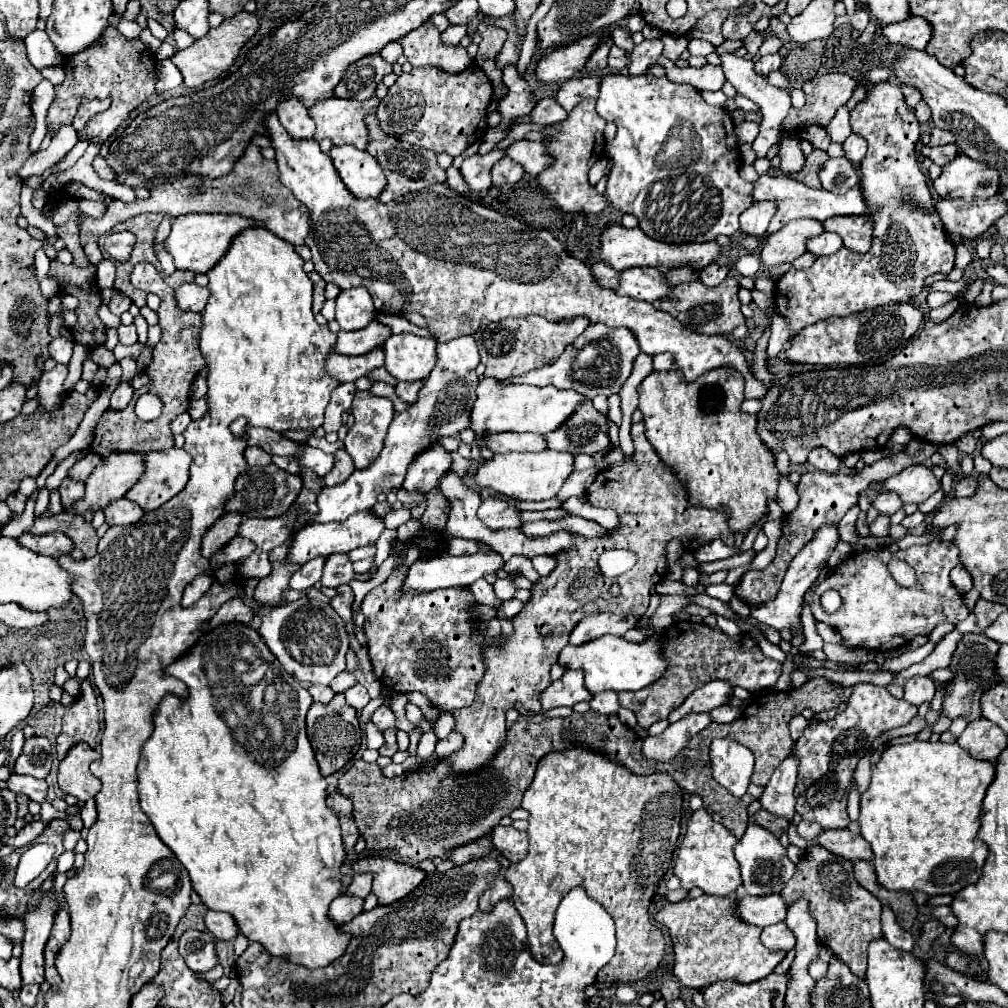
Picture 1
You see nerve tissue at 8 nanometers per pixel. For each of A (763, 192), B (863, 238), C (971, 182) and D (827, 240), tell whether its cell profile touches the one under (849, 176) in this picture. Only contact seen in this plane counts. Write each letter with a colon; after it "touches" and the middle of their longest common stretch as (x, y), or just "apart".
A: touches (839, 194)
B: apart
C: apart
D: apart

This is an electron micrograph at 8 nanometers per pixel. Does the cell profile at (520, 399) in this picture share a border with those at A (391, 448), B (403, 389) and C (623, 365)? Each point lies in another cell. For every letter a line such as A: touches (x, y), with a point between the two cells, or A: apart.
A: touches (472, 404)
B: apart
C: touches (545, 385)

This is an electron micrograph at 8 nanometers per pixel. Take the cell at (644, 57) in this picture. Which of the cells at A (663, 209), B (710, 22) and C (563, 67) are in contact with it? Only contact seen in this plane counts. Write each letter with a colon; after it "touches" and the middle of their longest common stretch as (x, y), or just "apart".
A: touches (634, 75)
B: apart
C: apart

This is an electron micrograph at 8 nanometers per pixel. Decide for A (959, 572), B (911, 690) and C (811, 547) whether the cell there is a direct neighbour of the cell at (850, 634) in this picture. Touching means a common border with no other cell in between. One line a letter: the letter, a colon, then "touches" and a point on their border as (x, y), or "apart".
A: touches (951, 581)
B: apart
C: touches (806, 592)

